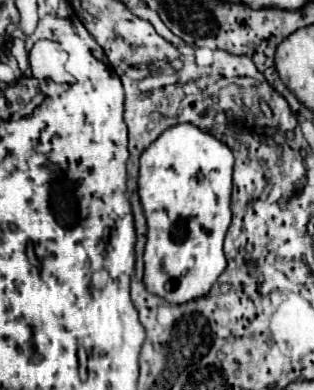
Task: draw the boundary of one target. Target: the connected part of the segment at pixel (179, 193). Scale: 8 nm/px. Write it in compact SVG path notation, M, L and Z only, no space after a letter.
M191 123L169 127L155 143L151 143L151 147L147 147L147 151L143 151L139 169L139 197L147 217L143 283L153 295L159 295L169 303L187 303L207 295L225 271L227 259L223 255L223 239L231 223L231 171L231 149Z

